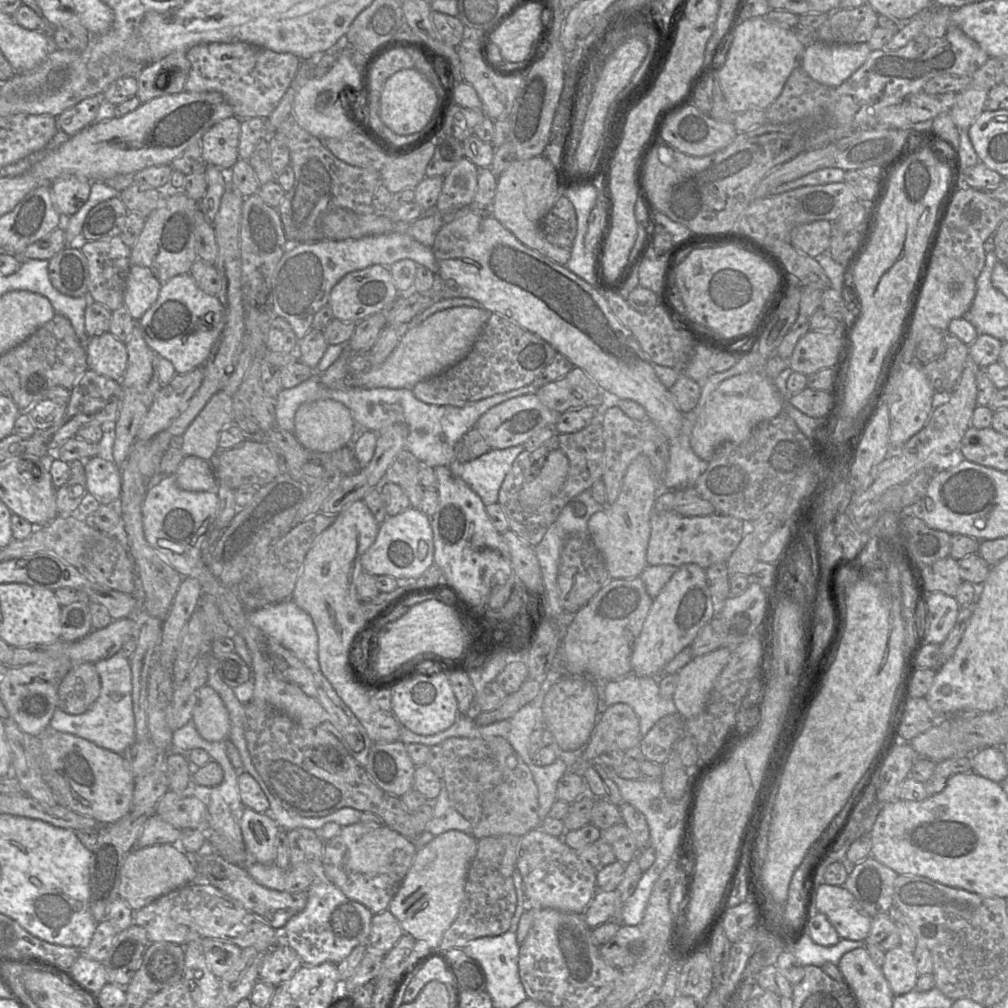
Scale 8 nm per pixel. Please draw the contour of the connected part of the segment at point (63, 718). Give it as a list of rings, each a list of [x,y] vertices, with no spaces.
[[[116,653],[94,665],[101,681],[100,695],[96,701],[79,715],[71,715],[56,708],[49,722],[49,729],[81,737],[101,748],[123,755],[124,751],[136,742],[130,662]]]

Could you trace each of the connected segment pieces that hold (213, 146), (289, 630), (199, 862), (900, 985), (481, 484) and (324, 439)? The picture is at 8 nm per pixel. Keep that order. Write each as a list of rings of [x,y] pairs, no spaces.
[[[226,118],[212,126],[201,138],[202,156],[205,162],[220,170],[230,170],[239,160],[238,145],[241,119]]]
[[[287,599],[282,602],[273,603],[256,610],[246,610],[246,618],[249,623],[269,634],[278,643],[280,643],[286,649],[290,650],[298,659],[303,661],[311,670],[312,676],[316,679],[318,684],[326,693],[326,696],[332,703],[332,708],[340,709],[342,714],[346,715],[349,722],[351,722],[351,724],[354,724],[357,727],[364,739],[364,747],[361,749],[361,751],[355,752],[347,744],[342,732],[338,728],[336,728],[331,722],[324,721],[320,725],[322,729],[332,733],[344,745],[344,747],[355,758],[355,760],[362,767],[365,768],[368,753],[373,742],[372,740],[370,740],[369,735],[364,726],[350,710],[350,708],[344,703],[344,701],[338,696],[331,683],[321,671],[320,664],[318,661],[318,636],[311,616],[302,609],[300,609],[294,601],[292,601],[291,599]]]
[[[200,849],[197,853],[185,854],[198,873],[199,879],[206,879],[210,885],[239,901],[249,912],[279,933],[285,924],[307,905],[308,890],[290,893],[266,888],[257,883],[244,867],[228,862],[216,852],[204,852]]]
[[[900,945],[887,951],[881,969],[894,996],[915,989],[919,975],[912,952]]]
[[[524,445],[490,449],[476,459],[460,463],[457,466],[457,477],[460,477],[485,505],[497,503],[507,473],[517,456],[524,450]]]
[[[323,399],[302,404],[296,411],[294,418],[294,435],[298,441],[309,451],[332,452],[350,443],[353,436],[361,433],[361,427],[352,418],[350,410],[341,402]]]

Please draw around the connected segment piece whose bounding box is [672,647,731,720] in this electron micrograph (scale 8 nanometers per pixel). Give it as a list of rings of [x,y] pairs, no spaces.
[[[720,647],[694,657],[677,672],[678,680],[672,699],[683,720],[694,718],[703,711],[730,653],[731,648]]]

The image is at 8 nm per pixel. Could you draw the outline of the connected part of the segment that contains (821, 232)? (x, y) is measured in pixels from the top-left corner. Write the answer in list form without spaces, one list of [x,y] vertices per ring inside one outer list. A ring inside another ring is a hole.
[[[818,220],[794,227],[791,244],[801,253],[815,258],[829,249],[831,236],[832,222]]]

